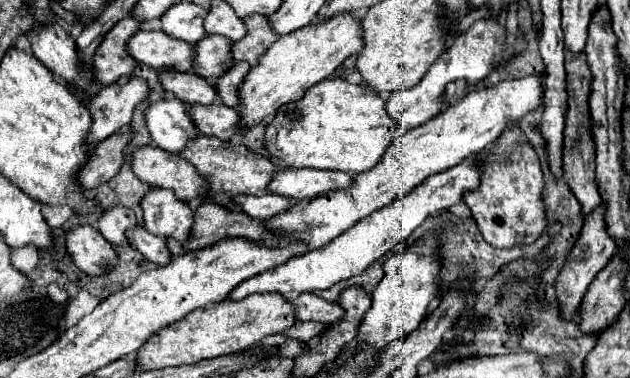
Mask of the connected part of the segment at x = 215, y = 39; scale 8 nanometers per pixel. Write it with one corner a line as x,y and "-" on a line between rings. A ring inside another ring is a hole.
206,35
194,47
194,53
194,71
210,83
216,83
234,65
232,41
222,35

